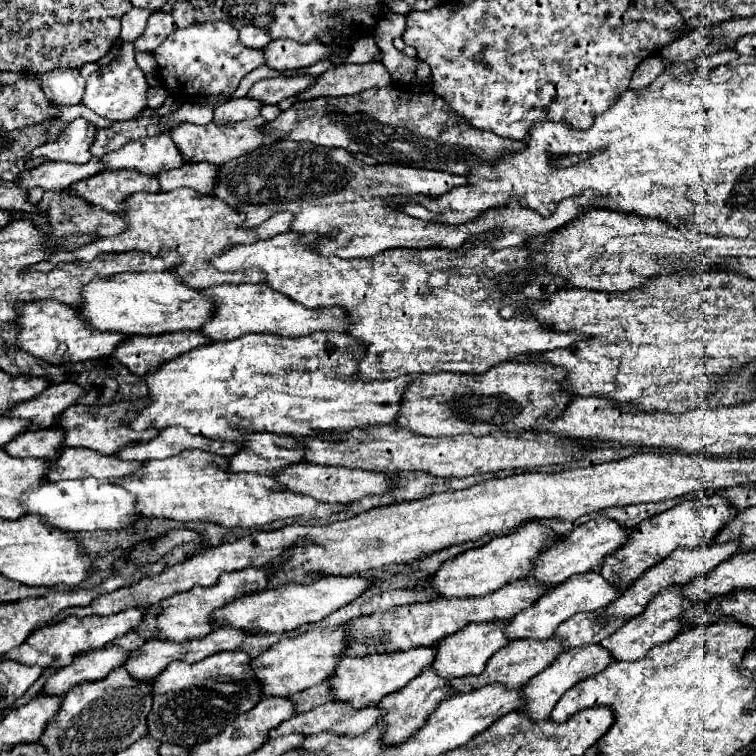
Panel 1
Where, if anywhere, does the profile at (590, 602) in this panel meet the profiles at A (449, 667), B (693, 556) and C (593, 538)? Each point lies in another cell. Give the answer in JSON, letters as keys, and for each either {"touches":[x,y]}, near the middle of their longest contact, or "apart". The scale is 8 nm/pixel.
{"A":{"touches":[505,631]},"B":{"touches":[615,598]},"C":{"touches":[574,575]}}

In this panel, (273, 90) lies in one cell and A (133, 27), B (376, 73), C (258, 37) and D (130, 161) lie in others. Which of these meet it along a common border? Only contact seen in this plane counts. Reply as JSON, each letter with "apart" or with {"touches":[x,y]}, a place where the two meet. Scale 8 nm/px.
{"A":"apart","B":{"touches":[307,87]},"C":"apart","D":"apart"}

